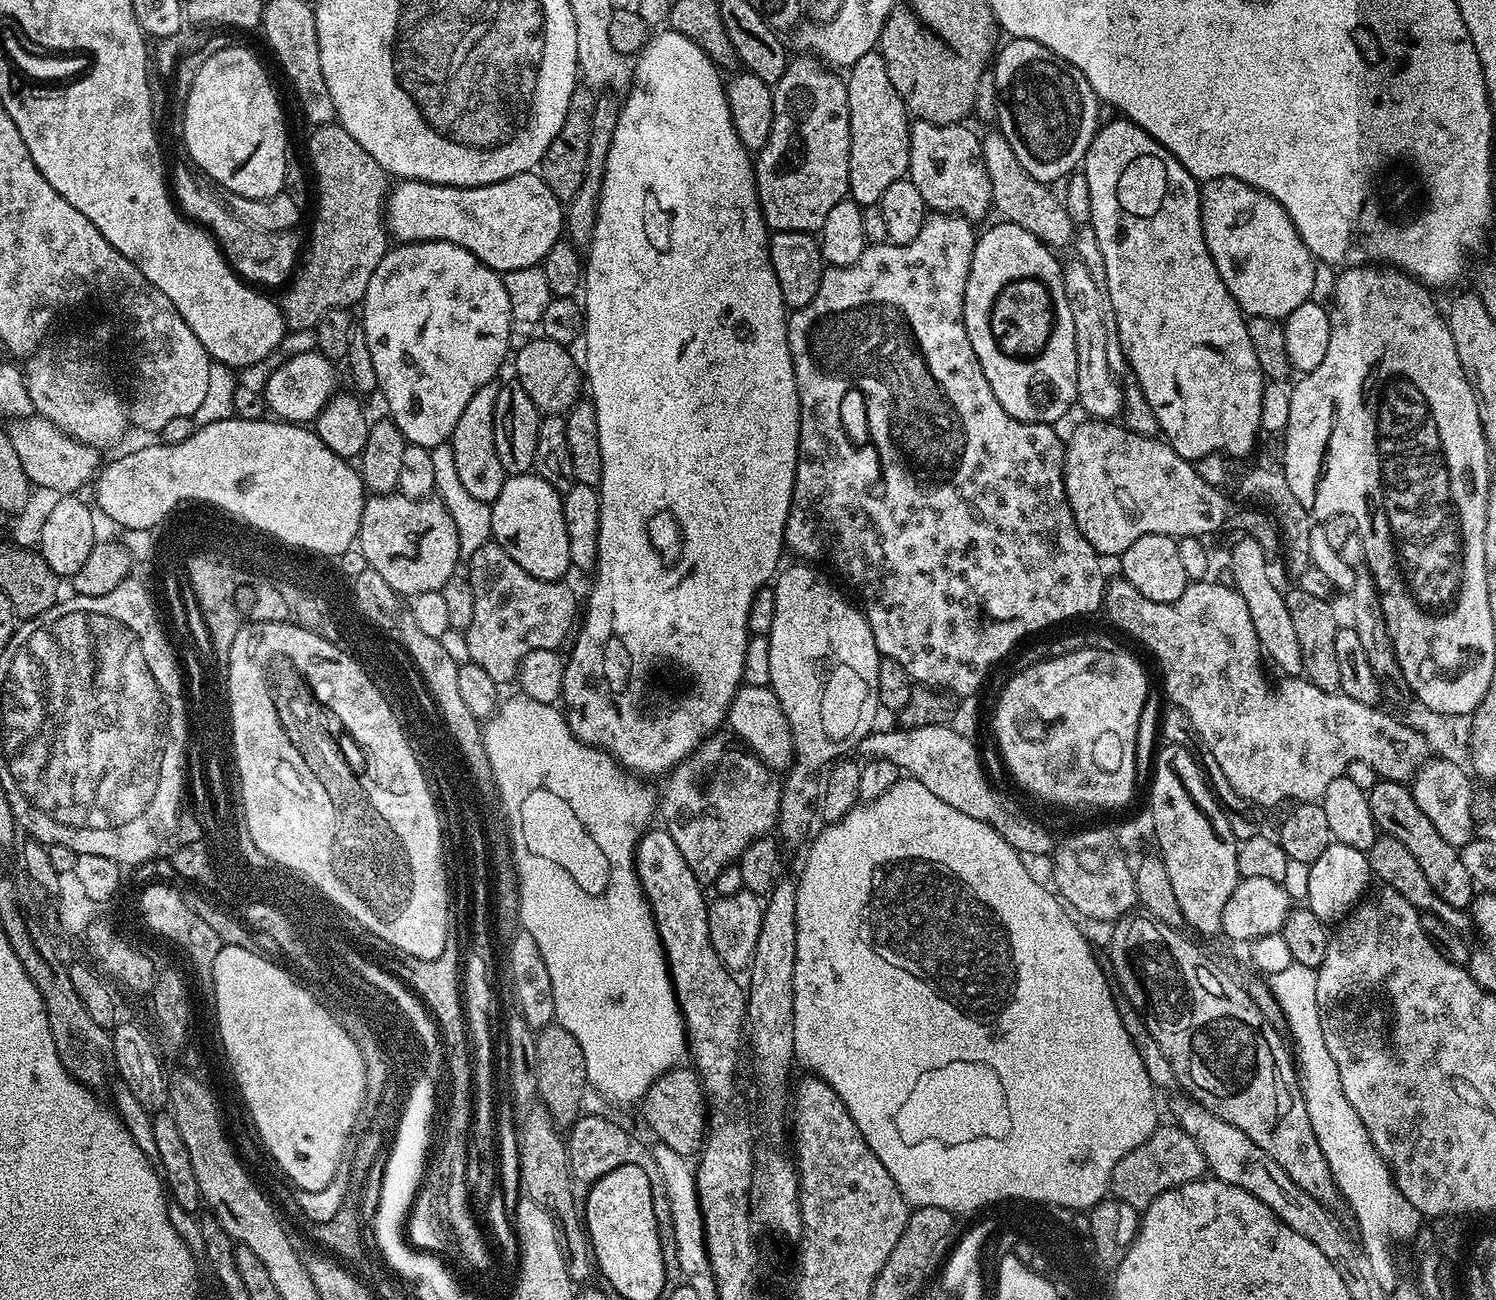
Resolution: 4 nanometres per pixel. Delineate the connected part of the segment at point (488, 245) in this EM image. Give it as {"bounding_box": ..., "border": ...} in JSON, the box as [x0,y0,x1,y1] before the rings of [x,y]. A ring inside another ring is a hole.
{"bounding_box":[386,171,566,272],"border":[[[535,171],[514,174],[510,179],[477,188],[459,188],[449,184],[427,184],[425,180],[400,180],[386,196],[386,227],[400,242],[445,240],[470,250],[495,272],[535,268],[550,254],[550,246],[562,239],[566,228],[565,205]]]}

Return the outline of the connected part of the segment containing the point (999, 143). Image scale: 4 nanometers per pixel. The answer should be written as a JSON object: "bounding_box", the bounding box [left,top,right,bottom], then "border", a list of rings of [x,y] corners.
{"bounding_box":[980,130,1078,250],"border":[[[999,130],[983,133],[980,149],[984,155],[986,172],[992,183],[992,202],[995,211],[1000,211],[1005,221],[1009,224],[1022,226],[1030,234],[1043,240],[1049,248],[1061,250],[1072,244],[1078,232],[1078,225],[1066,214],[1063,203],[1051,192],[1047,183],[1035,180],[1025,172],[1024,167],[1018,162],[1014,150],[1010,150],[1010,142],[1006,142],[1004,135]]]}

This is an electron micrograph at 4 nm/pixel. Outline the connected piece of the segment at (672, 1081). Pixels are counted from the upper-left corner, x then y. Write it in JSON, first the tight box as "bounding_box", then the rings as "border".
{"bounding_box":[642,1067,710,1158],"border":[[[684,1067],[671,1068],[659,1076],[644,1093],[642,1103],[644,1120],[648,1123],[649,1130],[657,1136],[655,1139],[680,1156],[692,1158],[703,1149],[706,1129],[710,1123],[710,1108],[699,1075],[691,1067]]]}

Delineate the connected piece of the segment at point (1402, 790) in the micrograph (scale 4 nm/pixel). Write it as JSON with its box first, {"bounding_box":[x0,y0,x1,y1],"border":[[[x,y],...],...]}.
{"bounding_box":[1368,779,1474,909],"border":[[[1377,779],[1375,786],[1368,793],[1370,802],[1370,814],[1374,814],[1377,829],[1385,836],[1398,838],[1410,854],[1414,854],[1414,859],[1418,861],[1418,866],[1422,866],[1422,874],[1426,874],[1426,882],[1446,902],[1455,908],[1467,909],[1474,899],[1474,881],[1470,874],[1466,874],[1466,866],[1462,866],[1462,858],[1457,848],[1450,846],[1442,834],[1438,834],[1438,829],[1430,823],[1430,818],[1418,810],[1418,802],[1414,802],[1411,787],[1407,783],[1398,780]]]}

